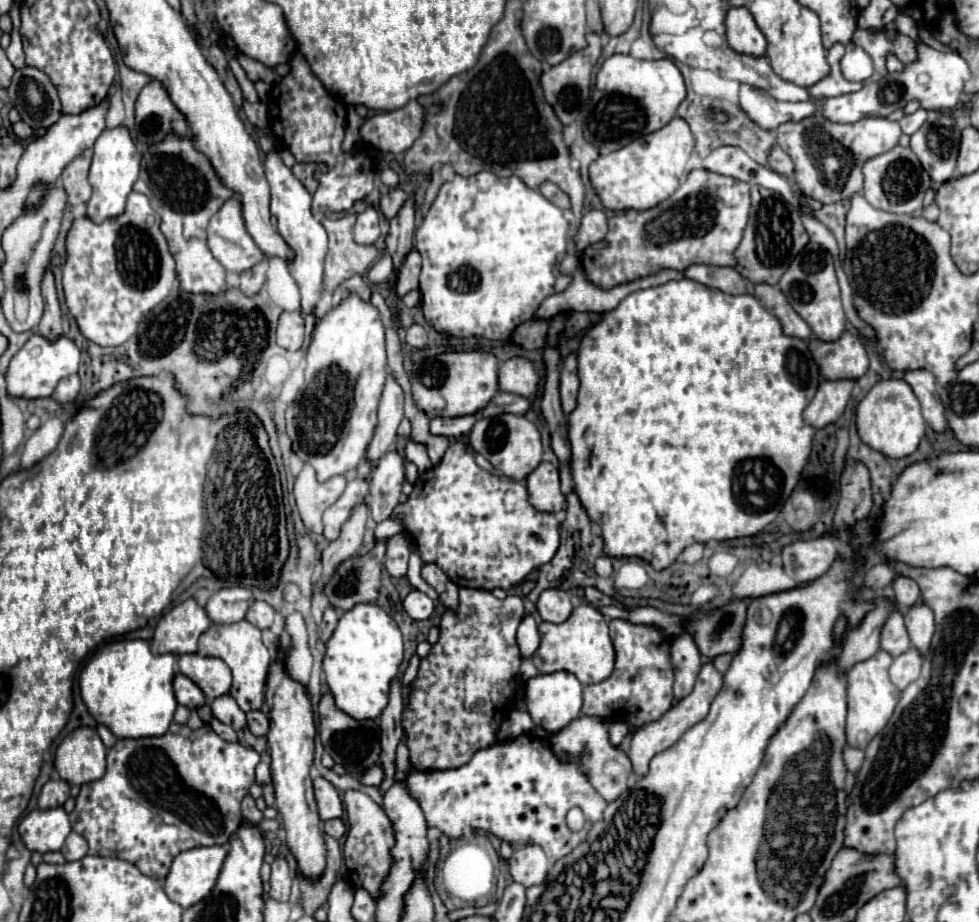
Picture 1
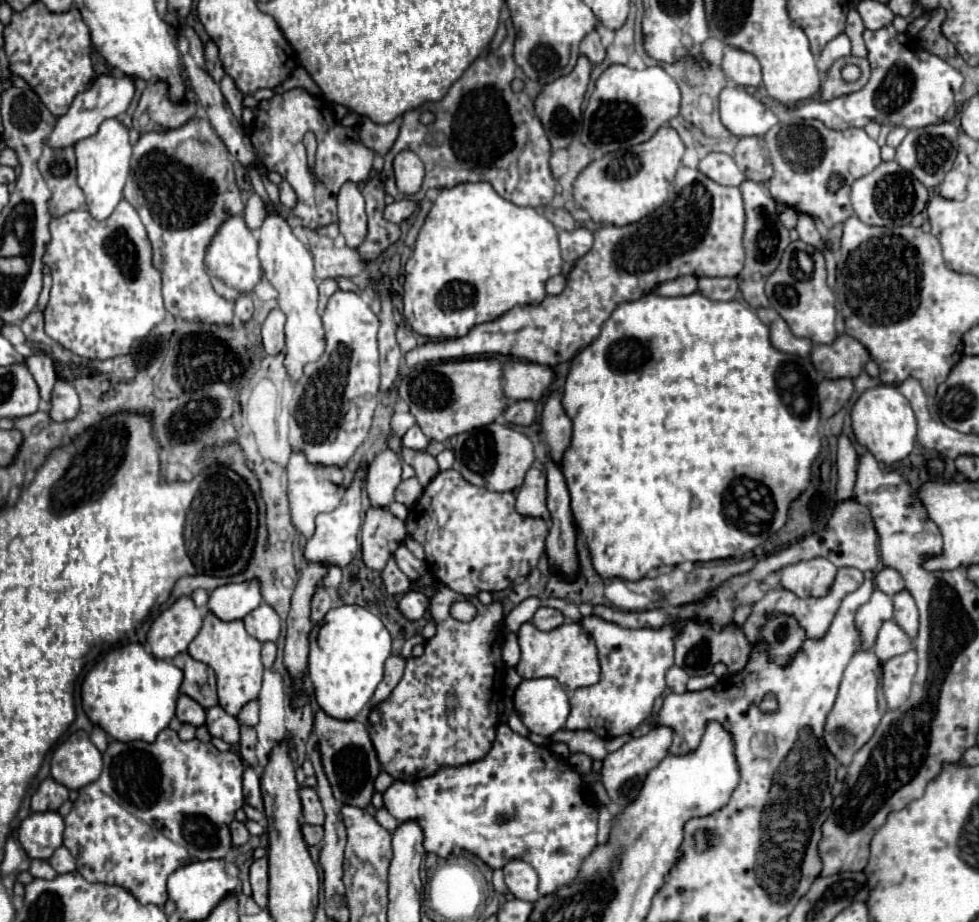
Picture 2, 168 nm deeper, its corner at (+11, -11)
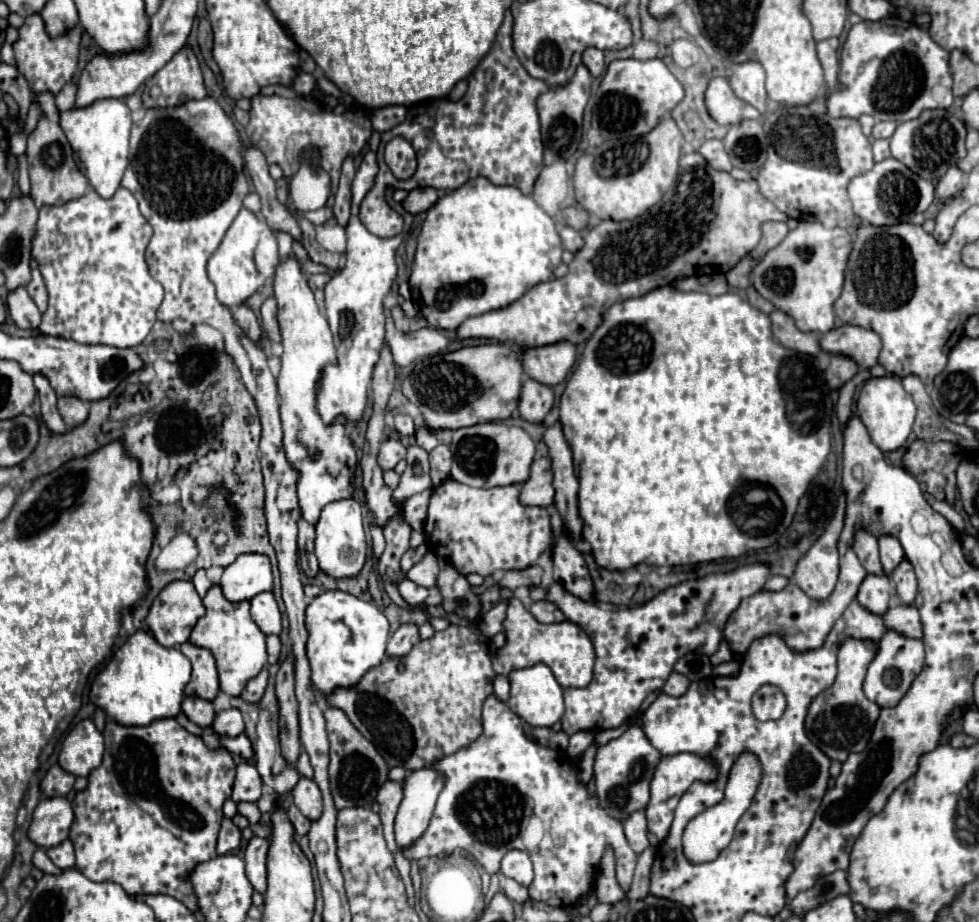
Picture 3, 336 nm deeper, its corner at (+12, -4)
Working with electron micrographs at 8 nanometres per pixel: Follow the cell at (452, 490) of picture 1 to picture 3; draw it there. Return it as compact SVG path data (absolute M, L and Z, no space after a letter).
M445 480L435 488L429 504L429 516L425 520L425 534L429 548L447 564L457 568L463 576L477 572L481 576L491 576L495 570L523 570L531 566L541 552L545 552L553 542L551 518L545 508L523 506L519 502L519 486L501 486L501 488L471 488L455 480Z

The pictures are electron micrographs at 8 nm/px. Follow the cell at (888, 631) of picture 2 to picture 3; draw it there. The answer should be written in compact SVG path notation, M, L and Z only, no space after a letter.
M893 604L885 612L885 624L891 630L897 630L909 638L923 638L923 626L919 620L919 612L913 604Z

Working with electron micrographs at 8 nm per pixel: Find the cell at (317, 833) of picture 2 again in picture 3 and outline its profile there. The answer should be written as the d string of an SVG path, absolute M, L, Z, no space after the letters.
M291 804L289 808L287 808L287 816L289 816L289 820L291 820L291 824L293 824L293 828L295 828L295 834L297 836L303 836L303 834L307 834L309 832L309 826L311 826L311 822L295 808L295 804Z

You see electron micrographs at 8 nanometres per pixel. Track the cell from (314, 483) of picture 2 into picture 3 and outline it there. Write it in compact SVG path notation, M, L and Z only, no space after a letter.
M295 256L277 266L275 300L279 304L279 324L283 334L281 372L277 376L283 448L289 464L299 470L297 496L301 516L309 524L317 524L323 506L335 500L353 498L357 454L351 438L347 436L347 420L339 416L335 424L327 426L317 412L315 400L319 394L319 376L327 364L335 364L335 346L329 324L321 316L315 296L307 286L307 278L303 276Z

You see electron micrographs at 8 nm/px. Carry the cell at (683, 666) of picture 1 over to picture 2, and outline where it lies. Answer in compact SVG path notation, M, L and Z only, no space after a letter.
M672 665L666 671L666 683L668 683L668 689L672 693L684 693L686 691L686 681L688 681L688 675L686 675L686 671L682 667Z

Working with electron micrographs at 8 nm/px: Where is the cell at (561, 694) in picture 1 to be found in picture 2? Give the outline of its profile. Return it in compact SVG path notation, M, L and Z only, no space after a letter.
M526 679L514 693L514 709L530 733L552 735L566 725L570 703L556 679Z

